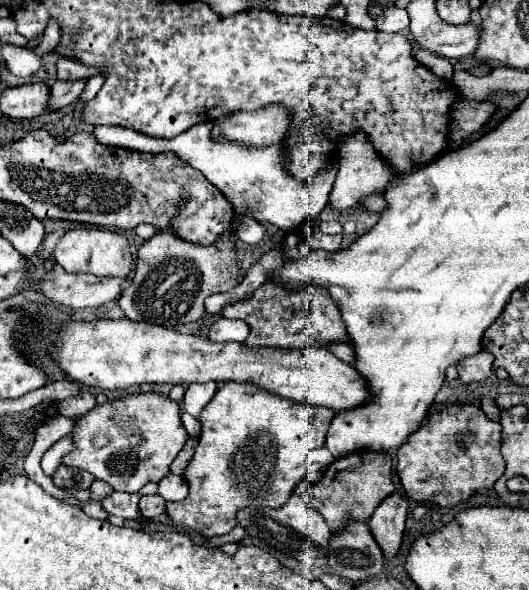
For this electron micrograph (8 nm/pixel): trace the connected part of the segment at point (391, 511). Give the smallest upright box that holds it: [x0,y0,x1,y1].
[369,493,407,559]

